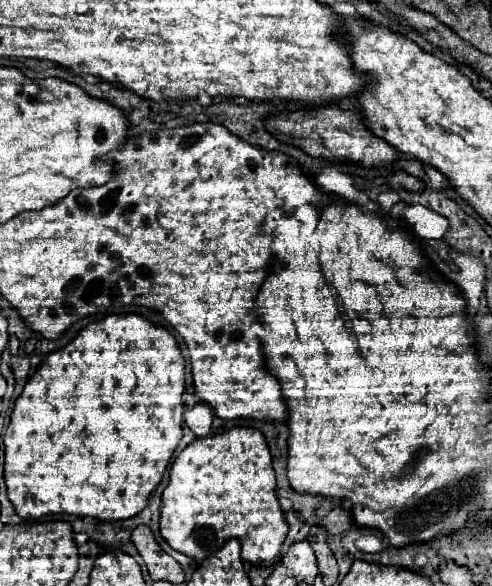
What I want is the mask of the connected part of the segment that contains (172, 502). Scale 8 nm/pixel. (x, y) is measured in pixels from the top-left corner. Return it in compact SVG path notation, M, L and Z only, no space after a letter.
M233 427L213 437L199 437L189 443L173 461L169 485L163 491L161 501L161 535L163 539L183 555L193 559L205 559L217 553L227 539L241 541L241 557L251 565L273 563L287 539L289 525L279 507L275 495L275 471L271 467L271 453L261 431L253 427Z

